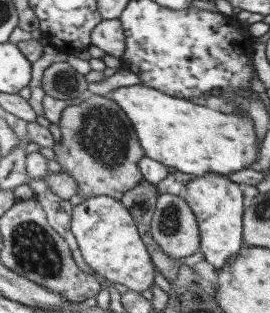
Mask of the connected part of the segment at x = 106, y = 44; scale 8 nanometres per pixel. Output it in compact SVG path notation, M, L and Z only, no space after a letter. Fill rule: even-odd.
M118 18L102 19L90 32L90 43L106 53L109 62L120 59L125 50L123 29Z

